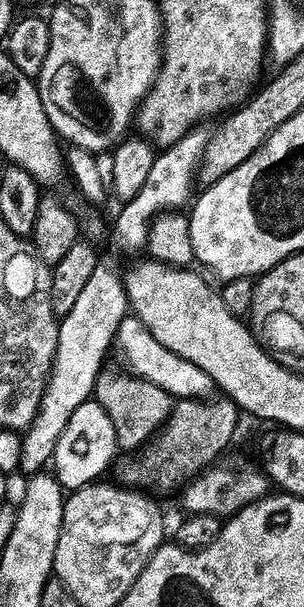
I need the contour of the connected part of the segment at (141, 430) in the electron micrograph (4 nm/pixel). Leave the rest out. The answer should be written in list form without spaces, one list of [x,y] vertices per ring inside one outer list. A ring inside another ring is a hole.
[[[104,372],[96,380],[94,400],[111,419],[118,448],[122,452],[137,451],[149,438],[152,440],[168,423],[169,418],[173,416],[175,400],[173,396],[153,384],[139,382],[129,375],[125,377],[106,373]]]

